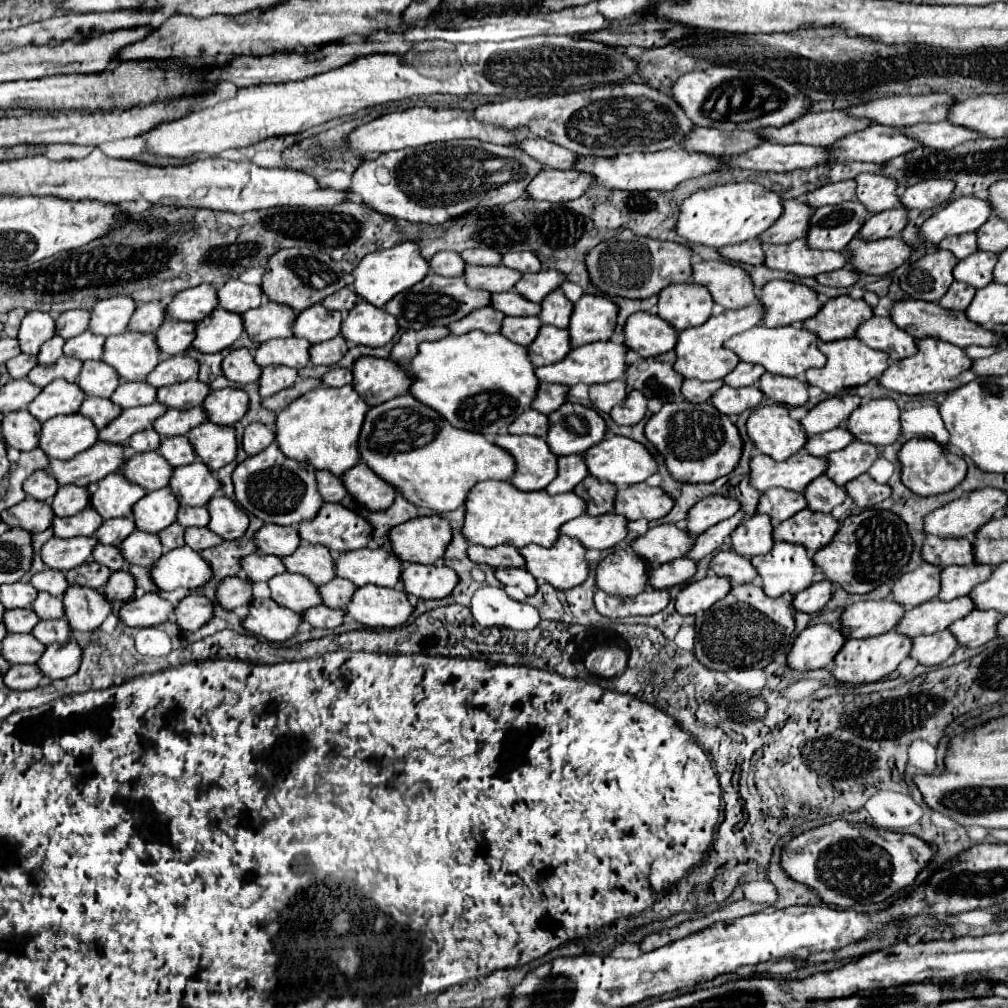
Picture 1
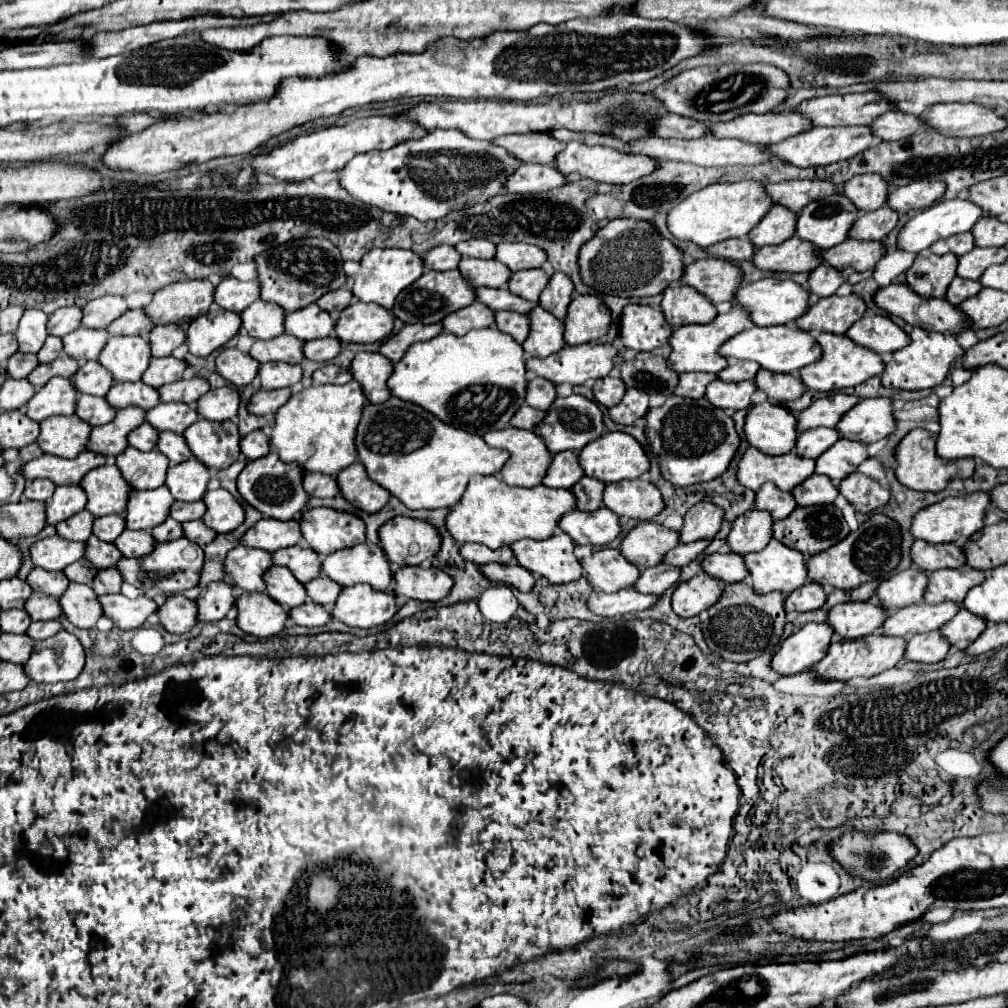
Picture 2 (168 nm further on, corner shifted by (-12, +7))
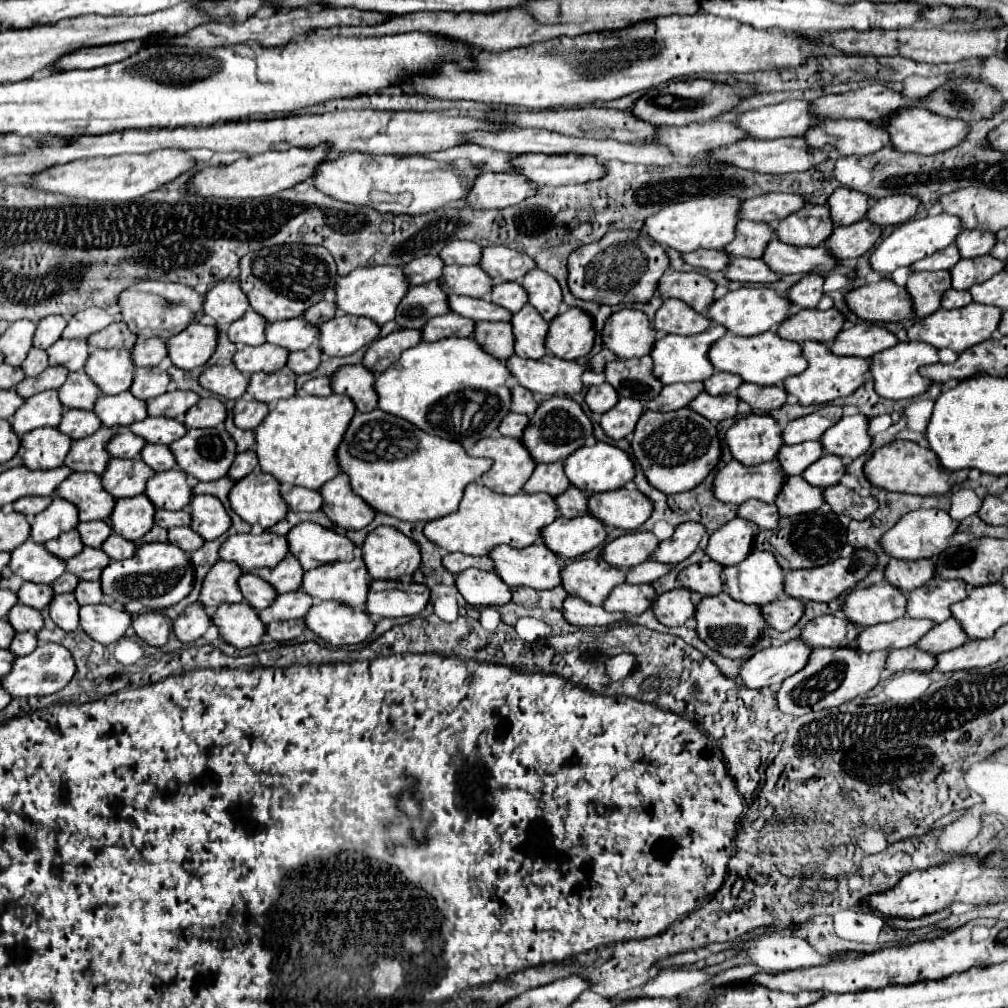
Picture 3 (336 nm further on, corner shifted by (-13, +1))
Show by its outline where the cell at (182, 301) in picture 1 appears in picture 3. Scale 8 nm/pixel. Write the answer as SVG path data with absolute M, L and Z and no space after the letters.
M140 281L130 285L118 295L120 305L120 319L128 325L128 329L136 335L142 331L150 331L150 335L168 339L180 331L184 331L190 323L202 319L202 301L204 297L194 289L182 283L166 283L166 281Z

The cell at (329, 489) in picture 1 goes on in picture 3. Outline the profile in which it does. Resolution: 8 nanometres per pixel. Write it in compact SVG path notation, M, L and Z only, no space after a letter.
M284 489L282 499L290 511L318 511L322 507L322 497L312 489Z

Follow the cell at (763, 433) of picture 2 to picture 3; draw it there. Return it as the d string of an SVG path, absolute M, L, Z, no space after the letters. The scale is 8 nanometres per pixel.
M750 413L728 427L724 443L742 465L758 465L776 457L782 445L782 431L770 415Z

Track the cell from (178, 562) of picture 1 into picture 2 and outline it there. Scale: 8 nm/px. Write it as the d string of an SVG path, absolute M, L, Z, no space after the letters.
M187 537L167 543L155 543L155 551L151 555L145 555L141 559L123 559L117 565L127 583L139 587L141 591L155 587L161 589L163 593L183 593L185 589L195 587L201 577L201 567L203 567L203 551L197 543L189 541Z

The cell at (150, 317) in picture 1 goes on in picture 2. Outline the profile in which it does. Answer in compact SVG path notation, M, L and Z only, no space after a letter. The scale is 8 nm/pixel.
M131 309L125 315L121 315L121 319L117 319L113 325L109 325L107 331L113 333L113 335L141 335L141 337L149 337L153 327L155 327L153 319L149 315L145 315L143 309Z

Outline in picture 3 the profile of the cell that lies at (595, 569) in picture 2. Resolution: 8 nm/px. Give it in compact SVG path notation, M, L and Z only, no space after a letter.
M576 559L562 569L562 587L568 595L602 605L610 591L622 583L624 573L602 559Z

